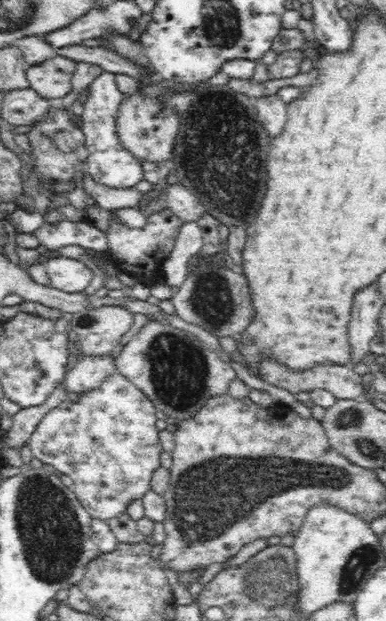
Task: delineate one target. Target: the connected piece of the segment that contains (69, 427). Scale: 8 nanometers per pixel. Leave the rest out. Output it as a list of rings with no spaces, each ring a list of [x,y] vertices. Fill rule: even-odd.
[[[113,373],[98,389],[79,396],[77,402],[66,400],[53,409],[39,423],[29,448],[45,467],[53,467],[73,480],[78,499],[92,518],[110,520],[126,513],[133,500],[142,499],[142,495],[151,489],[151,476],[159,467],[159,455],[163,451],[157,420],[155,408],[147,396],[143,396],[125,377]]]

